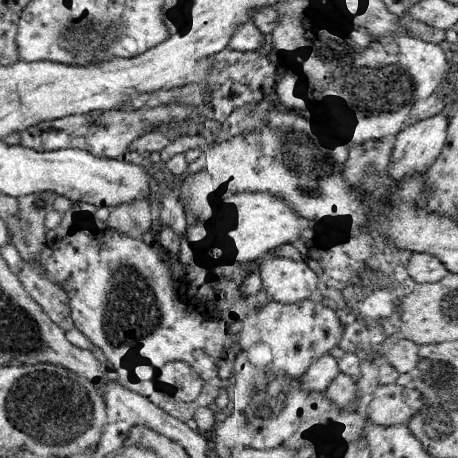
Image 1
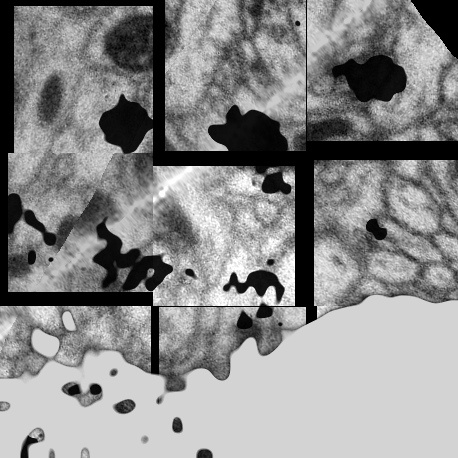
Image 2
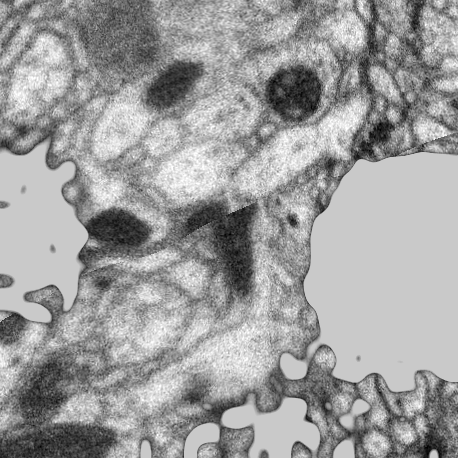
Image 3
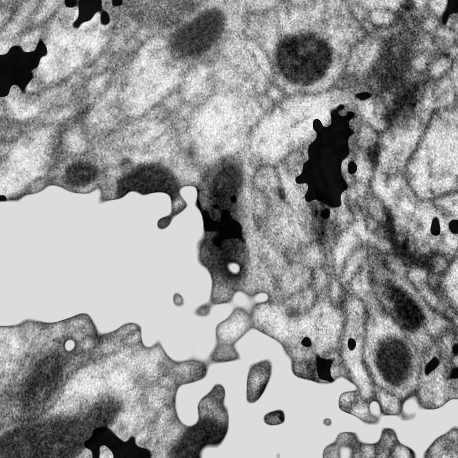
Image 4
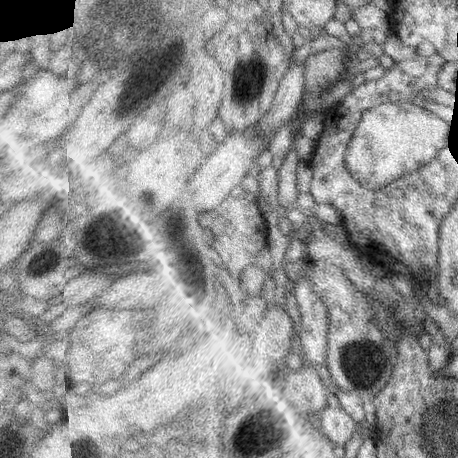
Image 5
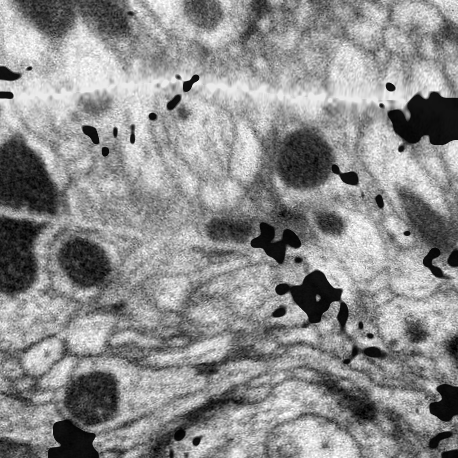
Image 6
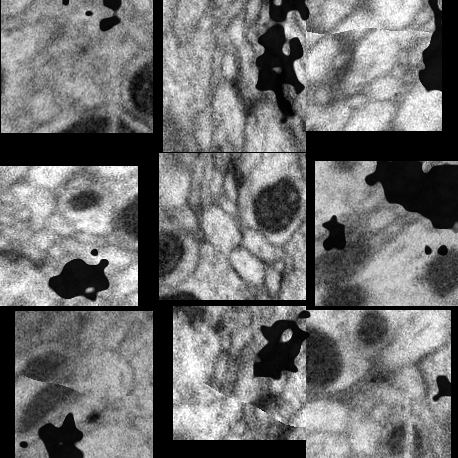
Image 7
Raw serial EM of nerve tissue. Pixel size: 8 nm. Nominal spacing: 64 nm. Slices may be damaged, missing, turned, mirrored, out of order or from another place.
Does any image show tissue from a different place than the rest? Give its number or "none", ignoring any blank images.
1

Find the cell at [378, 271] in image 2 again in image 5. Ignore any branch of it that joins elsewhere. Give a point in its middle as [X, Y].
[307, 389]

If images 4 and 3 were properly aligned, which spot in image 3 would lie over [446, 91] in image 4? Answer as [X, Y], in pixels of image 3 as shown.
[407, 135]

